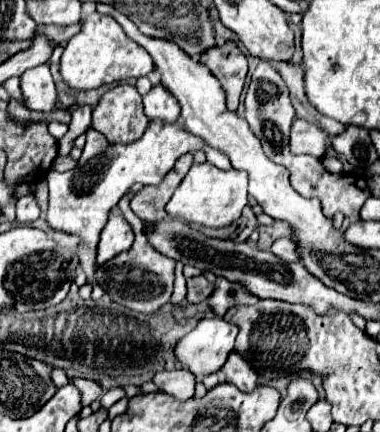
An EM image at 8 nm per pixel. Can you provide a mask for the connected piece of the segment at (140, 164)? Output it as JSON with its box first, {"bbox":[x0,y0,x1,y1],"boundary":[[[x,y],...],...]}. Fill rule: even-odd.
{"bbox":[46,120,232,283],"boundary":[[[152,120],[144,132],[144,136],[130,144],[110,144],[102,154],[90,158],[82,168],[74,168],[70,172],[48,172],[50,186],[50,206],[46,210],[46,222],[50,228],[58,232],[66,232],[78,236],[78,257],[88,283],[96,270],[96,246],[100,238],[100,230],[108,222],[110,210],[118,204],[118,200],[130,190],[132,184],[160,184],[162,178],[174,168],[174,162],[188,152],[202,150],[208,162],[222,170],[232,168],[229,158],[208,146],[202,138],[186,132],[178,122],[166,124],[162,120]]]}

